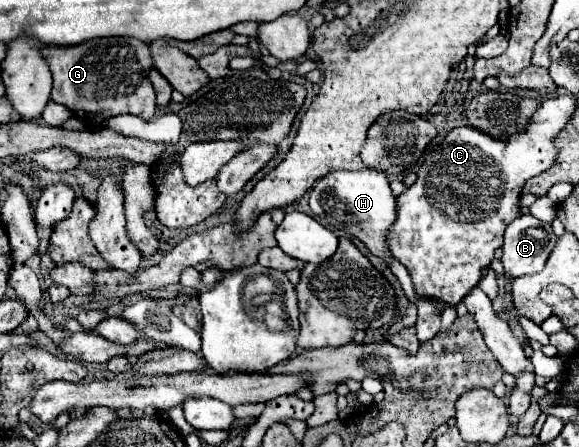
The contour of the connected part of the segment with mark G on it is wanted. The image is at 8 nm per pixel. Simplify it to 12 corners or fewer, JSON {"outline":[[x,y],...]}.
{"outline":[[147,43],[41,51],[51,99],[87,125],[157,113]]}

